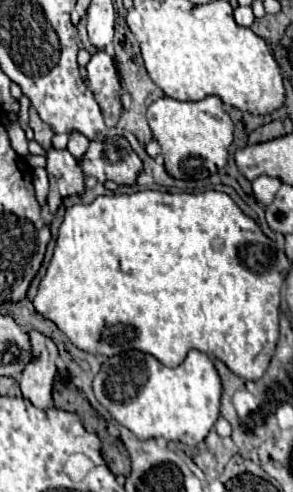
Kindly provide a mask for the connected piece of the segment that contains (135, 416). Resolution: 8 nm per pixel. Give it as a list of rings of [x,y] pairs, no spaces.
[[[192,349],[184,363],[170,369],[142,351],[110,357],[94,377],[94,395],[110,415],[138,439],[164,437],[186,445],[200,443],[220,415],[222,383],[206,353]]]

